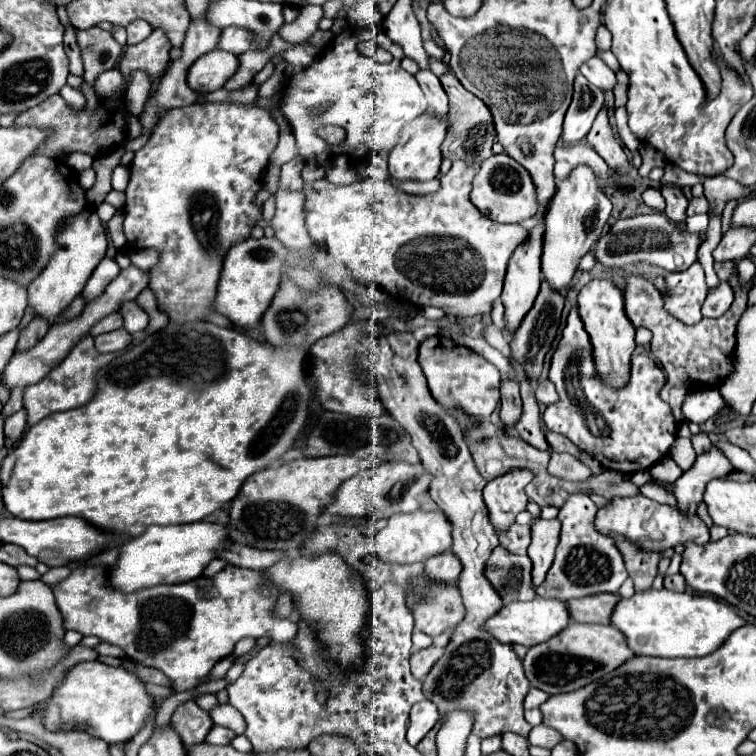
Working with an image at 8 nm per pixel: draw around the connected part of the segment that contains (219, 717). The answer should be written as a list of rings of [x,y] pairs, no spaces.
[[[217,704],[211,712],[209,712],[211,720],[217,726],[225,726],[231,728],[237,734],[245,732],[245,724],[243,724],[243,716],[239,716],[239,710],[235,710],[231,704]]]

